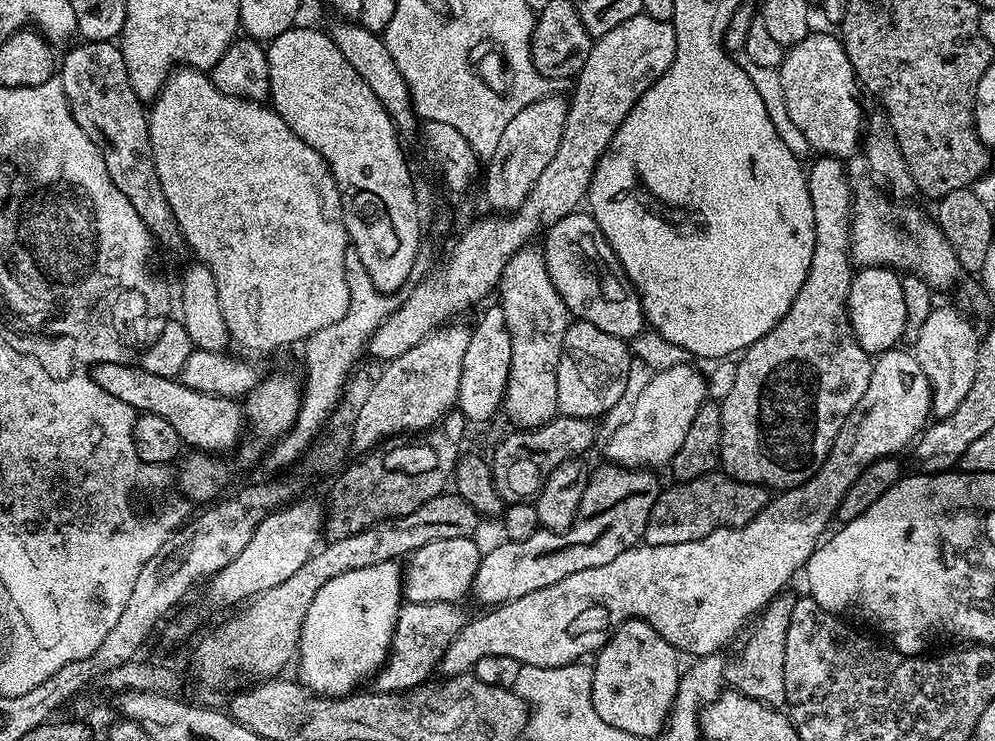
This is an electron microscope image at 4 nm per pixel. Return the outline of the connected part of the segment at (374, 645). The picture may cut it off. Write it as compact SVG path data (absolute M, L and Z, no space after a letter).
M391 559L378 562L374 566L346 570L346 574L330 578L318 590L318 594L314 594L314 602L310 602L306 618L300 623L298 641L298 664L300 660L298 680L309 691L317 696L343 697L355 693L367 676L368 679L375 677L383 668L388 651L392 649L396 619L406 596L406 576L401 565L399 568L396 564L399 563Z

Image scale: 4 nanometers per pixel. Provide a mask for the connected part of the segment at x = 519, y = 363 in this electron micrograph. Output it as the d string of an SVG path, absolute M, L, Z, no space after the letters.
M525 246L517 250L506 262L500 276L498 305L505 312L506 326L510 332L510 370L508 385L505 387L503 411L516 423L520 430L533 430L549 424L558 415L558 362L562 354L562 342L570 323L570 313L566 302L558 294L546 266L543 247Z

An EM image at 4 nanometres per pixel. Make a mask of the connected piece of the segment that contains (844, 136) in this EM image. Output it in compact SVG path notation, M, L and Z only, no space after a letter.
M813 31L785 51L778 71L786 94L786 110L790 110L794 126L806 134L809 149L816 151L817 148L817 153L837 158L849 158L855 152L857 155L862 148L862 129L865 127L864 112L860 109L862 88L844 49L843 39L828 32Z

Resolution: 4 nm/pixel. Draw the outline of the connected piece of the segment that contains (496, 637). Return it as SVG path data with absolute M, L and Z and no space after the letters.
M895 348L881 353L875 359L870 376L870 385L866 388L866 392L858 408L849 416L847 423L842 426L842 430L838 434L838 438L834 442L832 452L826 458L826 462L822 464L806 483L800 484L797 488L781 491L777 495L780 496L777 500L776 497L769 499L767 506L746 526L742 526L741 528L719 528L710 534L706 534L706 538L698 538L694 542L682 542L678 546L650 546L649 544L641 543L637 547L618 554L618 558L614 558L612 562L606 562L606 566L594 566L590 570L578 570L578 574L570 574L566 578L562 578L562 582L554 582L554 586L546 586L542 590L534 590L534 594L522 594L522 598L514 598L513 600L507 600L504 604L495 605L491 610L485 611L488 612L485 616L480 616L477 620L469 619L465 623L464 628L454 638L454 642L450 642L450 646L444 651L444 657L440 659L438 665L439 671L441 673L444 671L443 675L445 677L471 673L476 667L478 658L486 658L490 654L506 654L506 658L514 658L520 665L529 664L530 666L542 666L543 668L557 668L558 666L574 664L583 661L583 656L589 655L588 657L591 657L593 654L599 652L612 639L612 635L615 634L616 629L625 620L645 620L650 626L654 626L654 630L658 630L658 634L662 634L662 638L666 638L666 642L673 644L676 647L676 651L681 654L689 652L692 658L717 655L721 650L724 650L720 648L726 647L735 638L736 631L748 619L751 621L757 614L765 611L768 605L787 589L784 587L791 582L792 575L799 568L801 571L807 565L809 558L812 557L813 552L816 551L818 545L821 543L822 537L829 531L828 523L833 523L836 511L846 494L846 490L850 490L850 486L854 486L854 482L858 482L858 474L862 474L862 470L866 470L866 466L870 466L883 456L896 456L900 454L900 451L908 443L909 447L919 437L920 433L929 423L932 416L932 387L915 355L909 351L906 353L902 350L906 351L902 348Z

